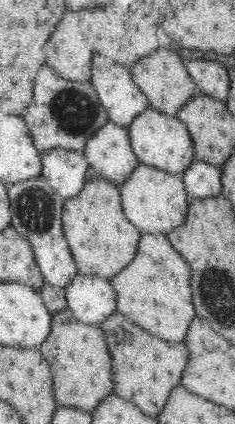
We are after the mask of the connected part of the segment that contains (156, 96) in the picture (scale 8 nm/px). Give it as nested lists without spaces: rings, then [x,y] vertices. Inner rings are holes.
[[[158,49],[156,53],[137,61],[131,74],[136,85],[149,100],[150,107],[171,116],[176,116],[181,107],[199,93],[197,85],[185,67],[185,61],[168,49]]]

